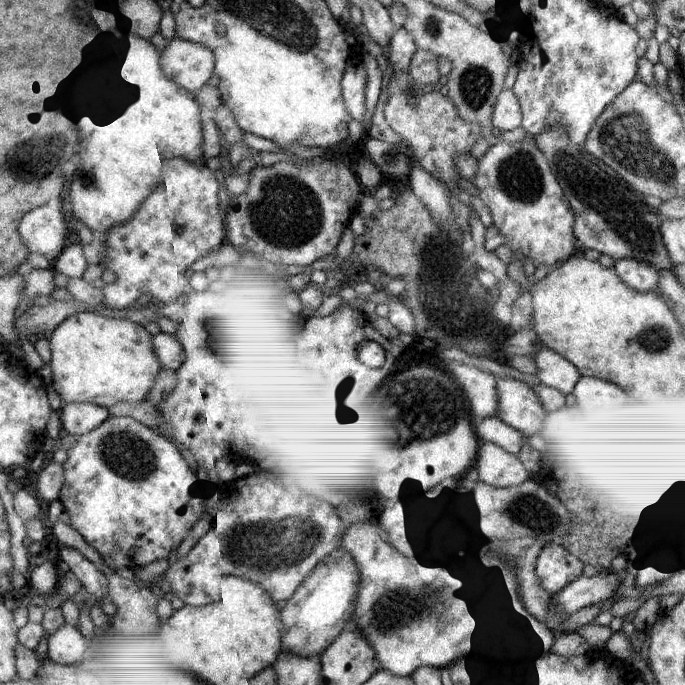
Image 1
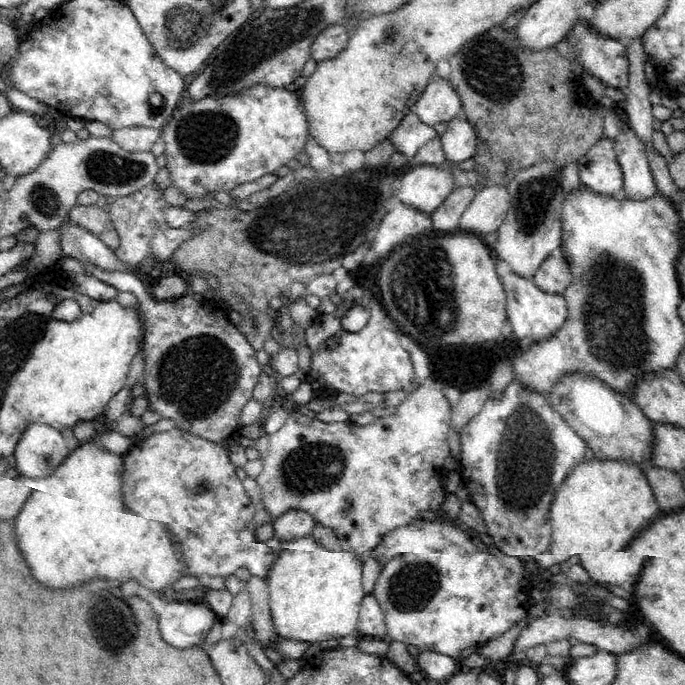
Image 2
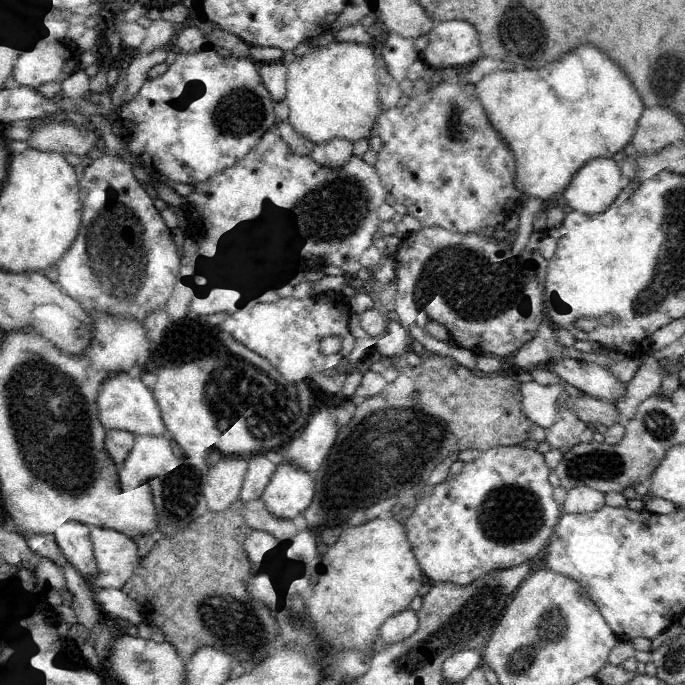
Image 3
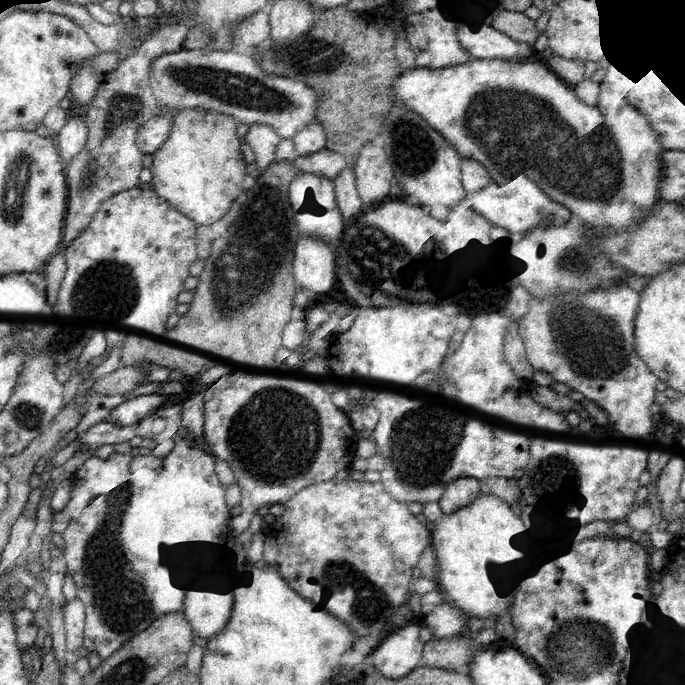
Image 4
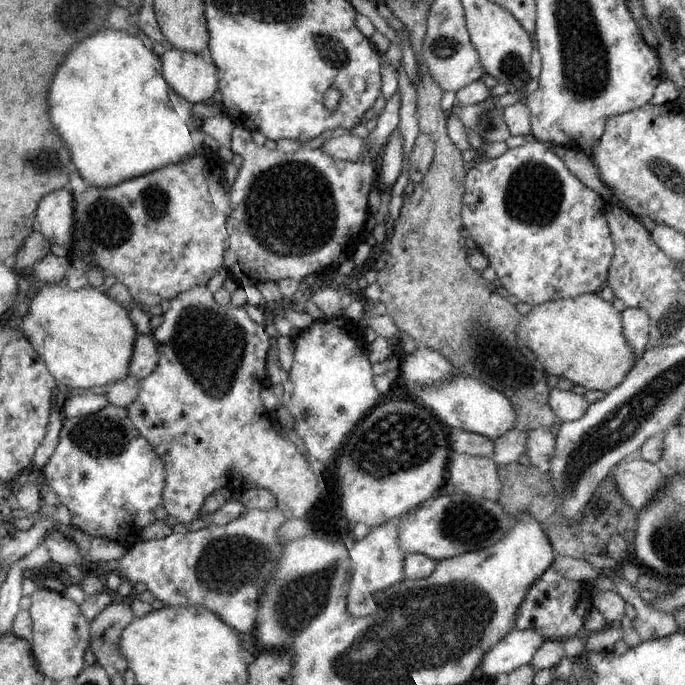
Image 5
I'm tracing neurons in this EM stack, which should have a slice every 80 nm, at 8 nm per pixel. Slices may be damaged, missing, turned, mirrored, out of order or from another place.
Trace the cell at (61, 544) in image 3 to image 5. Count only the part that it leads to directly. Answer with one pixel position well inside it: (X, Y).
(518, 649)

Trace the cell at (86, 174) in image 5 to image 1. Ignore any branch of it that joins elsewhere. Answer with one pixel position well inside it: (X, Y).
(138, 137)

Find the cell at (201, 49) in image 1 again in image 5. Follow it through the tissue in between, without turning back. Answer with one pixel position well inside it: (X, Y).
(189, 75)

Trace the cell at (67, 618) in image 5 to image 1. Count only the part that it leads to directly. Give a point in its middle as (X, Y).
(67, 647)

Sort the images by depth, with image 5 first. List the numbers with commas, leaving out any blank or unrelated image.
5, 4, 3, 2, 1

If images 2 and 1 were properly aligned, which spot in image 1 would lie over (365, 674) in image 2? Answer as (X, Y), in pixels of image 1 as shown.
(22, 419)

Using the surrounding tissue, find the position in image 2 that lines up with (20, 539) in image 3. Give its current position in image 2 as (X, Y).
(667, 207)

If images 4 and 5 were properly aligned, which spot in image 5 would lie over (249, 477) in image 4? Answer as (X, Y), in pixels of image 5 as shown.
(273, 169)

